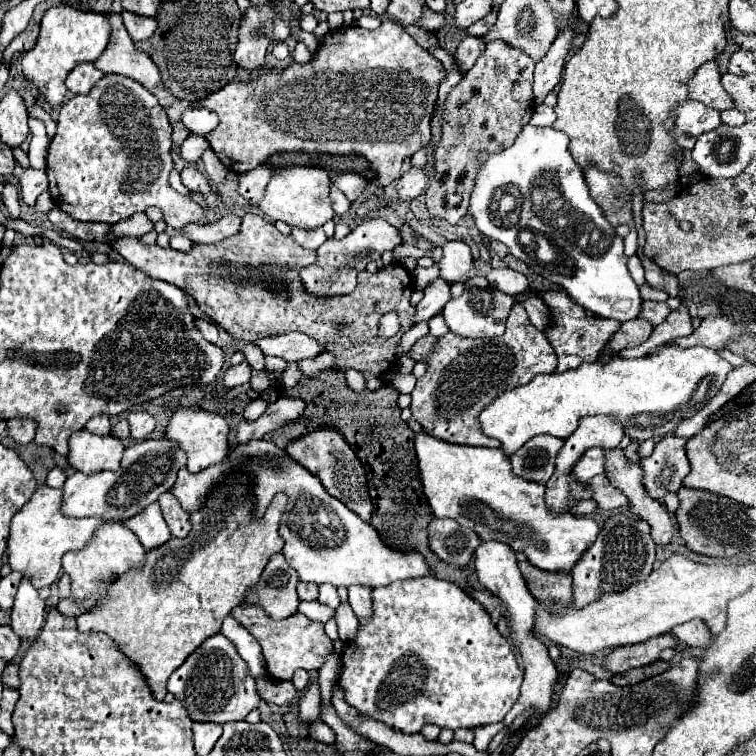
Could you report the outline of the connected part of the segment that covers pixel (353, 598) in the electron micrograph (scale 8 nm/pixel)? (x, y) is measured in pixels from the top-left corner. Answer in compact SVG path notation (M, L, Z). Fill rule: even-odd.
M349 586L349 604L359 620L371 616L371 588L369 586Z

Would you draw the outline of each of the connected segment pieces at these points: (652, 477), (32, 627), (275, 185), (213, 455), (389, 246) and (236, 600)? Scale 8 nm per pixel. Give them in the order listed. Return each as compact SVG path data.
M667 436L655 444L651 456L641 458L643 486L653 500L663 502L669 492L677 492L683 486L683 478L689 474L685 442L685 438Z
M29 576L21 580L19 592L15 596L15 606L11 610L11 628L19 638L35 638L45 626L47 602L33 588Z
M291 166L279 170L271 176L263 198L259 200L259 210L271 220L283 220L285 224L301 230L313 230L323 226L327 220L333 218L333 208L329 202L329 178L321 168L307 168L307 166Z
M177 410L169 420L165 436L173 438L173 442L179 442L179 446L183 446L183 450L187 452L187 470L191 472L199 472L211 464L223 462L231 450L227 440L229 438L227 420L207 410Z
M375 218L375 220L363 220L359 226L351 230L345 238L327 238L323 246L317 248L317 260L309 266L299 268L299 280L303 290L307 290L313 296L343 296L351 294L357 286L355 278L371 260L379 260L385 250L393 250L403 244L403 238L395 226L391 226L387 220Z
M231 476L221 488L213 490L211 498L207 498L201 510L191 514L193 530L187 538L171 538L167 546L161 546L159 550L149 550L143 570L131 570L131 574L123 574L123 578L119 578L119 582L111 586L109 596L95 612L77 616L77 628L81 632L105 632L117 644L119 652L127 654L127 658L139 668L151 694L157 700L163 700L167 694L165 686L169 676L185 662L185 658L193 650L197 650L209 636L221 630L223 618L235 606L243 604L247 590L255 586L269 558L281 552L283 540L279 538L277 530L285 504L287 496L277 494L263 518L253 520L251 484L245 476Z

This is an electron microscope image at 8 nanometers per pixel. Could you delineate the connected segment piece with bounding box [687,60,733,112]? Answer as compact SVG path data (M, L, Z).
M715 60L699 66L695 70L695 74L689 78L687 88L689 88L691 100L699 100L699 102L707 104L709 108L715 108L719 112L733 108L731 96L721 86L721 74L717 70Z

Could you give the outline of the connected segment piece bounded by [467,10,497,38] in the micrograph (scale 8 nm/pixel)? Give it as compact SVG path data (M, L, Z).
M491 10L485 18L481 18L479 22L475 22L475 26L469 26L469 28L467 28L467 34L469 34L469 36L475 36L475 38L485 36L485 34L491 30L491 26L495 24L495 18L497 18L497 14L495 14L495 10Z

